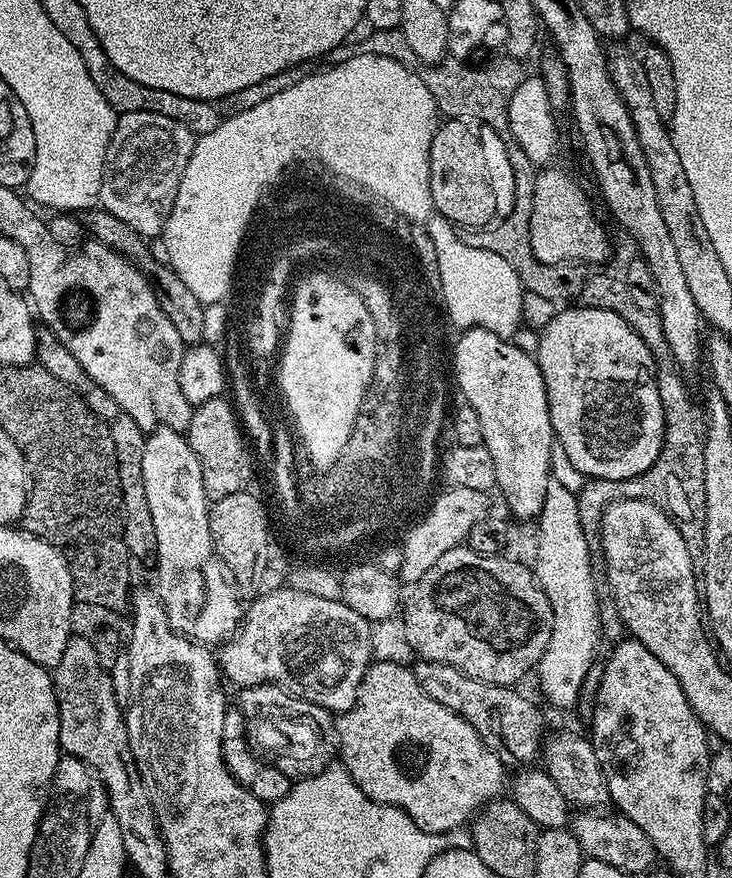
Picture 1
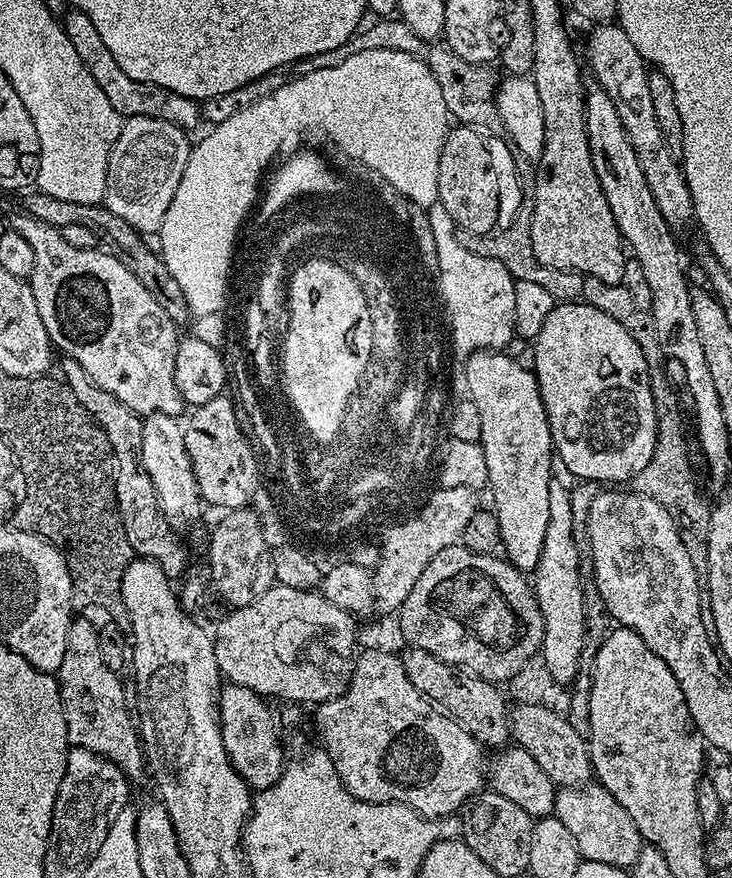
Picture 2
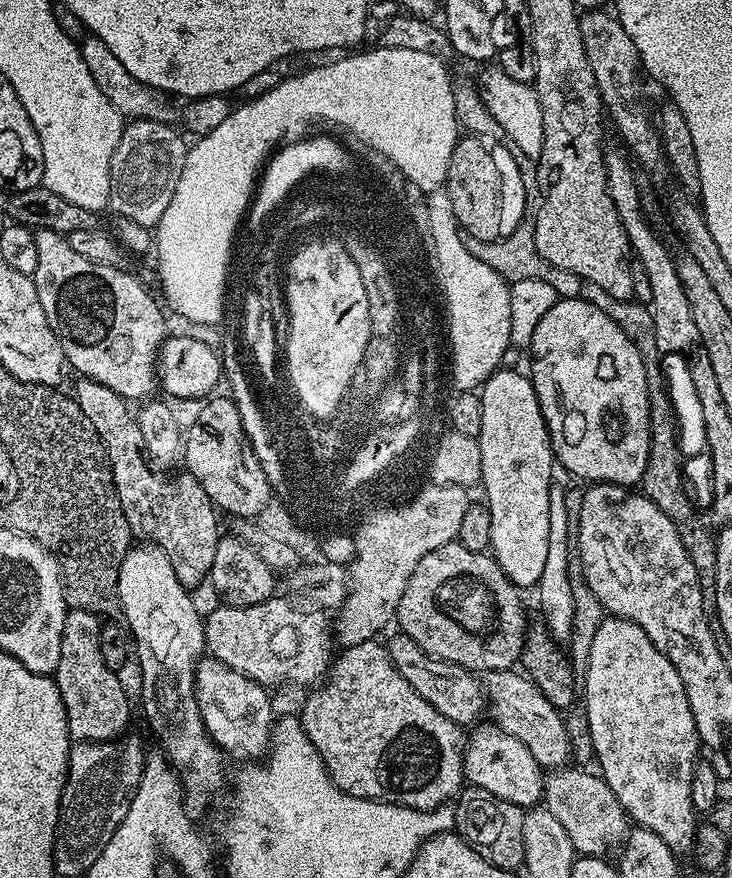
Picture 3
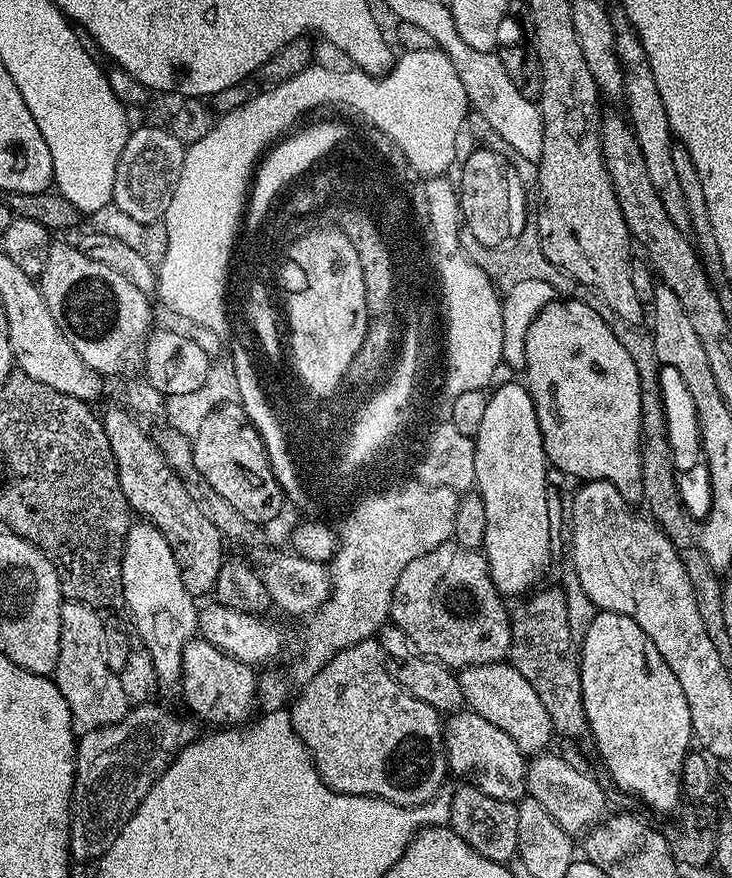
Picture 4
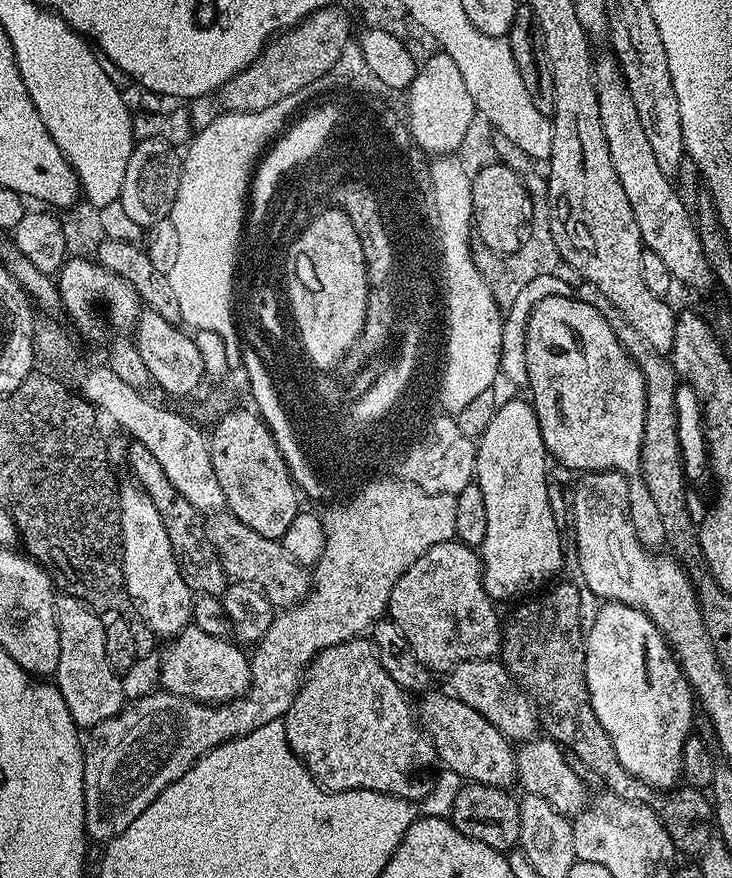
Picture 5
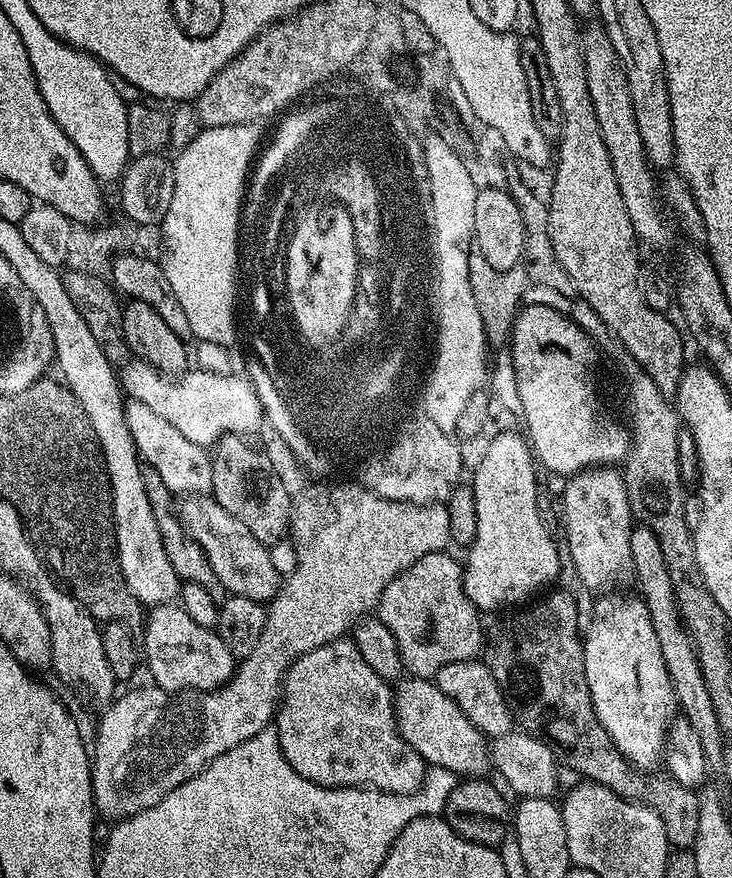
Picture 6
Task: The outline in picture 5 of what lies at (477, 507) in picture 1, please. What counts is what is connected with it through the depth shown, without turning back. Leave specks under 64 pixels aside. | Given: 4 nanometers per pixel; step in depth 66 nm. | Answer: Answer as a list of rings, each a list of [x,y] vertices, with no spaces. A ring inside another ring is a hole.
[[[396,483],[394,487],[384,487],[377,492],[369,490],[355,501],[351,507],[339,508],[327,517],[328,536],[325,538],[325,548],[320,560],[314,568],[314,579],[310,584],[308,597],[304,599],[303,607],[328,608],[328,632],[320,628],[316,620],[303,616],[300,610],[284,610],[273,619],[270,630],[255,645],[251,653],[252,681],[248,691],[228,703],[216,705],[215,712],[196,712],[196,728],[204,732],[204,740],[232,740],[236,736],[244,736],[266,722],[274,722],[283,718],[290,710],[296,697],[296,691],[302,683],[298,676],[301,665],[308,663],[308,657],[317,655],[323,648],[331,644],[340,644],[343,640],[355,640],[361,634],[367,633],[387,613],[388,599],[398,578],[408,569],[430,546],[438,546],[438,542],[446,542],[455,537],[455,502],[456,498],[425,497],[424,493],[413,487]]]

